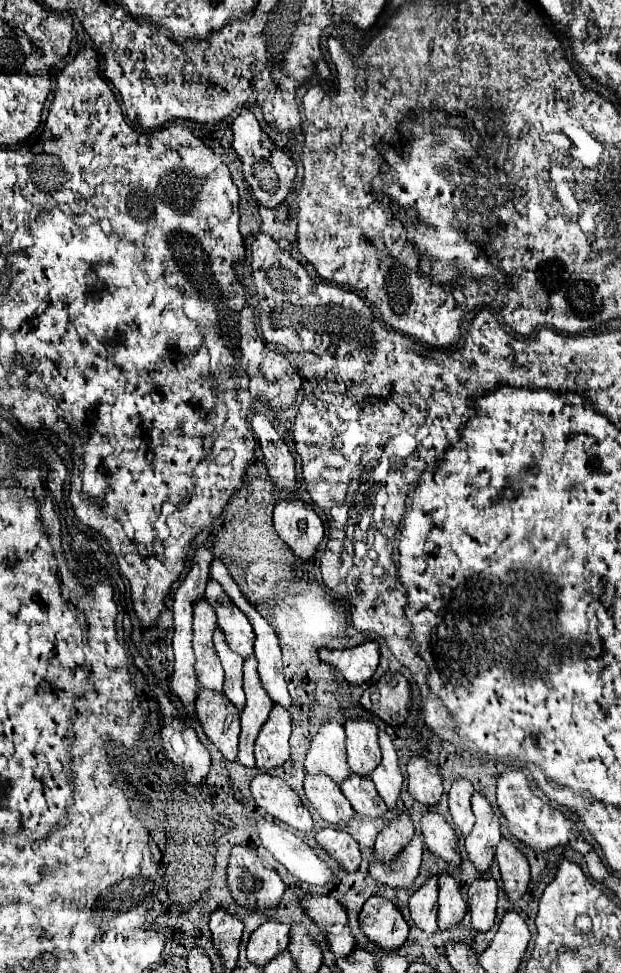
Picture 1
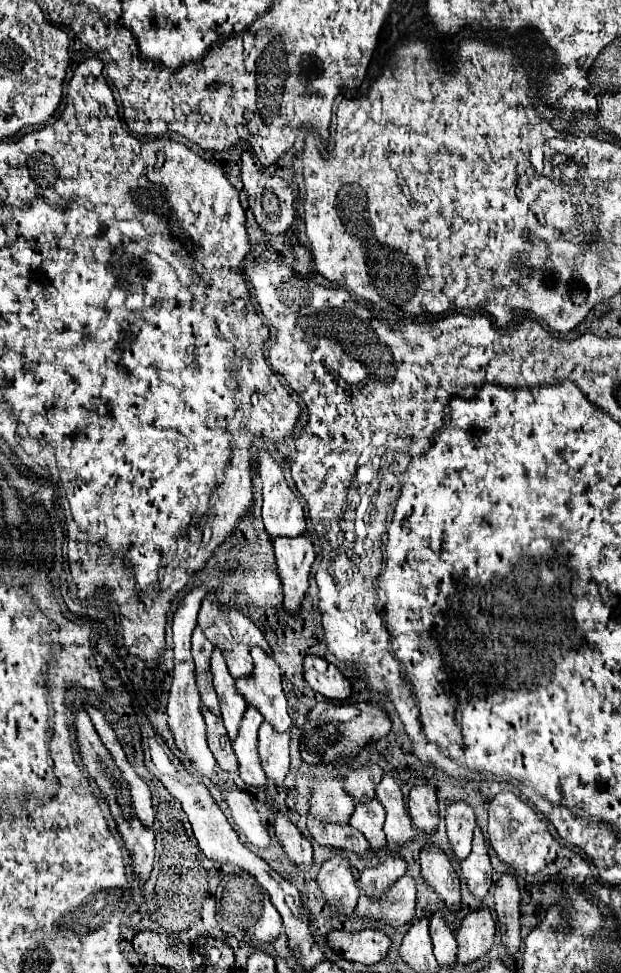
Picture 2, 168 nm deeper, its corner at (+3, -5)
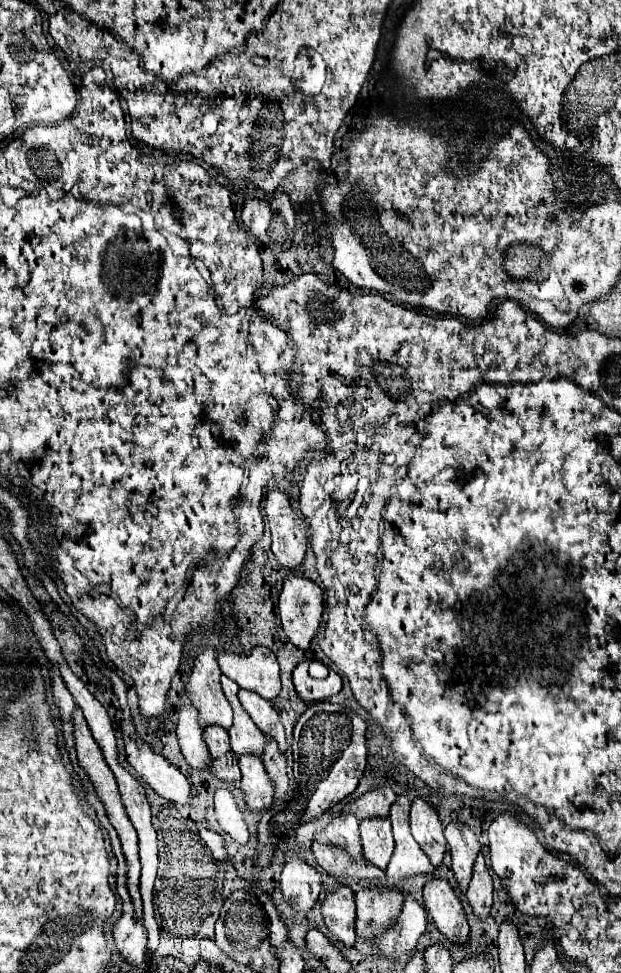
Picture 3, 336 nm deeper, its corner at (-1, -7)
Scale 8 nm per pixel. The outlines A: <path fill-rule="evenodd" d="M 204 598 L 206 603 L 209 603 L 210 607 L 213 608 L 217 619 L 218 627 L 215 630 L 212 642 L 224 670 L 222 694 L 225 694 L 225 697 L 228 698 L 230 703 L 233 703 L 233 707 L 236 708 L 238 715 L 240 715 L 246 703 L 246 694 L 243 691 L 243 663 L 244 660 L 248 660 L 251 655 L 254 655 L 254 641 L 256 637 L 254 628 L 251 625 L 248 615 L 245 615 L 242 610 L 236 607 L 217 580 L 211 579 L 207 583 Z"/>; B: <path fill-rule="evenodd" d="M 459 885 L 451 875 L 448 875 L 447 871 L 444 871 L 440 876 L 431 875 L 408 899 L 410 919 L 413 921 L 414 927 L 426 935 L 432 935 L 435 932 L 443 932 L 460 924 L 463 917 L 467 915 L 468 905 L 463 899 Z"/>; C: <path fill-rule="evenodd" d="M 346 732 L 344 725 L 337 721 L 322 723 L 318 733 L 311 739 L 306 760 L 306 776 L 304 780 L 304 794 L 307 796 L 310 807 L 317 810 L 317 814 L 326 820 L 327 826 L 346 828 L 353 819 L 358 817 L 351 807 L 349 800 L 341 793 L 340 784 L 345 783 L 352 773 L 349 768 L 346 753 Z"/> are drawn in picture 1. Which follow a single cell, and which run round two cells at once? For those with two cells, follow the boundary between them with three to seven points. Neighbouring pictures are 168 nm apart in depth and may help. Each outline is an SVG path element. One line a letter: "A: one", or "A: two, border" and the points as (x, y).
A: two, border (219, 627), (224, 635), (224, 641), (243, 660)
B: two, border (438, 876), (436, 900), (436, 923), (438, 930)
C: two, border (306, 773), (325, 774), (339, 785)

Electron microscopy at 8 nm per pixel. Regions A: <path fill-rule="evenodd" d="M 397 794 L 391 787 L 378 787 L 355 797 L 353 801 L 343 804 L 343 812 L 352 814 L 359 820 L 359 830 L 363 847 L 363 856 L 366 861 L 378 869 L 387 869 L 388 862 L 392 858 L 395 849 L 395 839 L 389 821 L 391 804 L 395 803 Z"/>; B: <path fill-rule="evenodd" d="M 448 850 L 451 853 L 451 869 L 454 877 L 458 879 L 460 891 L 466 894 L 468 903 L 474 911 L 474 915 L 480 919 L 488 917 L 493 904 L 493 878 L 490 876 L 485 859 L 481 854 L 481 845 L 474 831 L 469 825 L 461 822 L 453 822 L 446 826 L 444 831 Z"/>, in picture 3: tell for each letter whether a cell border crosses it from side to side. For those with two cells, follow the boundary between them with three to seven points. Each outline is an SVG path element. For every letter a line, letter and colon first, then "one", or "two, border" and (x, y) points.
A: two, border (388, 818), (373, 817), (362, 819), (359, 822)
B: two, border (480, 854), (474, 860), (466, 893)

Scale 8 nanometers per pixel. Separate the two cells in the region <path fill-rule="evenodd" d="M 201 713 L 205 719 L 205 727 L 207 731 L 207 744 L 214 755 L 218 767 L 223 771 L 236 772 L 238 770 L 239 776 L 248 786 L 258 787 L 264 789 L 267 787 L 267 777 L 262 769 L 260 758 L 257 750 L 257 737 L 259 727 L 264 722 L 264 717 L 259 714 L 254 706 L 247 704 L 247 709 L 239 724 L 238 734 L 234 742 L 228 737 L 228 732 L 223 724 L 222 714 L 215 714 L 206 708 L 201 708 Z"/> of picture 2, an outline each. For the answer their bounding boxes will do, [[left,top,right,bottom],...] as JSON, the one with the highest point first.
[[232,704,268,789],[201,708,238,772]]

